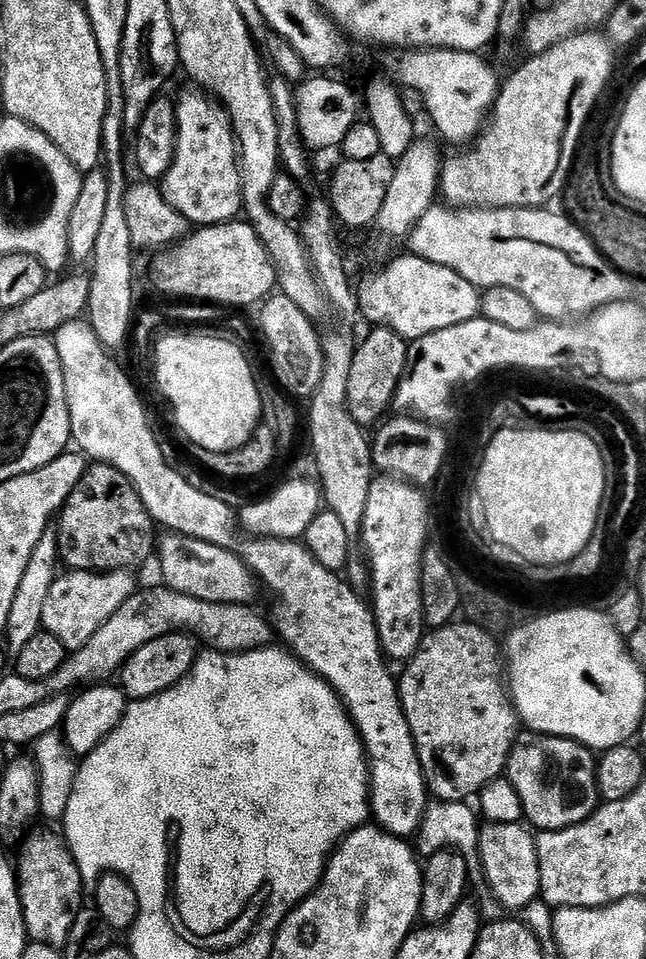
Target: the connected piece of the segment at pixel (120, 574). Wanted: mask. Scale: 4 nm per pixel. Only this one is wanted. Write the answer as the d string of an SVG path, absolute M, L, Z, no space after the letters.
M68 570L57 575L56 581L50 587L46 604L42 611L43 631L54 634L62 642L66 650L75 650L86 646L94 634L108 619L115 614L118 606L132 597L138 584L128 570L113 570L111 572L77 572Z

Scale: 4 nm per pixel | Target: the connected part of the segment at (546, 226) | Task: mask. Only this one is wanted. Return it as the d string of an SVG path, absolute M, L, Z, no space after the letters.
M433 206L425 210L422 218L406 237L406 243L409 244L411 255L422 258L426 262L434 262L438 266L446 266L450 270L454 270L454 274L458 274L462 278L466 278L466 282L470 282L474 287L487 290L490 288L509 288L510 290L518 290L518 294L522 294L526 298L526 302L530 302L534 306L534 310L541 317L547 318L549 321L563 321L565 318L587 318L606 307L607 304L615 304L623 301L624 296L628 292L629 281L624 273L616 271L615 267L609 261L604 259L603 252L597 250L592 239L588 237L588 233L584 231L579 223L571 224L564 216L559 216L556 212L544 212L543 207L539 208L457 208L455 206Z

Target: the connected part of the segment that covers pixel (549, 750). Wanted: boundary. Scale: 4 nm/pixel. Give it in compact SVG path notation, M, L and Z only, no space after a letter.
M540 735L536 744L528 744L528 748L520 752L520 790L517 792L524 808L523 819L533 829L546 832L557 832L587 820L598 807L597 763L593 749L564 736Z

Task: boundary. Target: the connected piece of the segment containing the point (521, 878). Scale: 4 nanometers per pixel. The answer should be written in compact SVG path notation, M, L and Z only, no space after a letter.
M487 823L480 829L479 848L478 855L481 860L482 874L486 876L495 898L504 907L520 912L540 896L541 867L538 866L536 839L535 835L525 825L521 823Z

